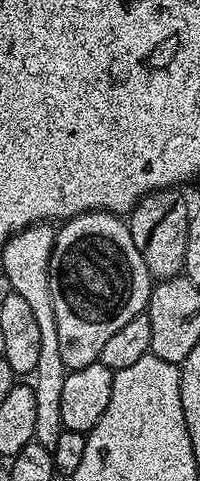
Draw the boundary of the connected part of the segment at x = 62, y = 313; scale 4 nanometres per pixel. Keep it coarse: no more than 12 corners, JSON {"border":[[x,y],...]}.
{"border":[[125,217],[54,235],[50,291],[67,371],[145,311],[152,279]]}

